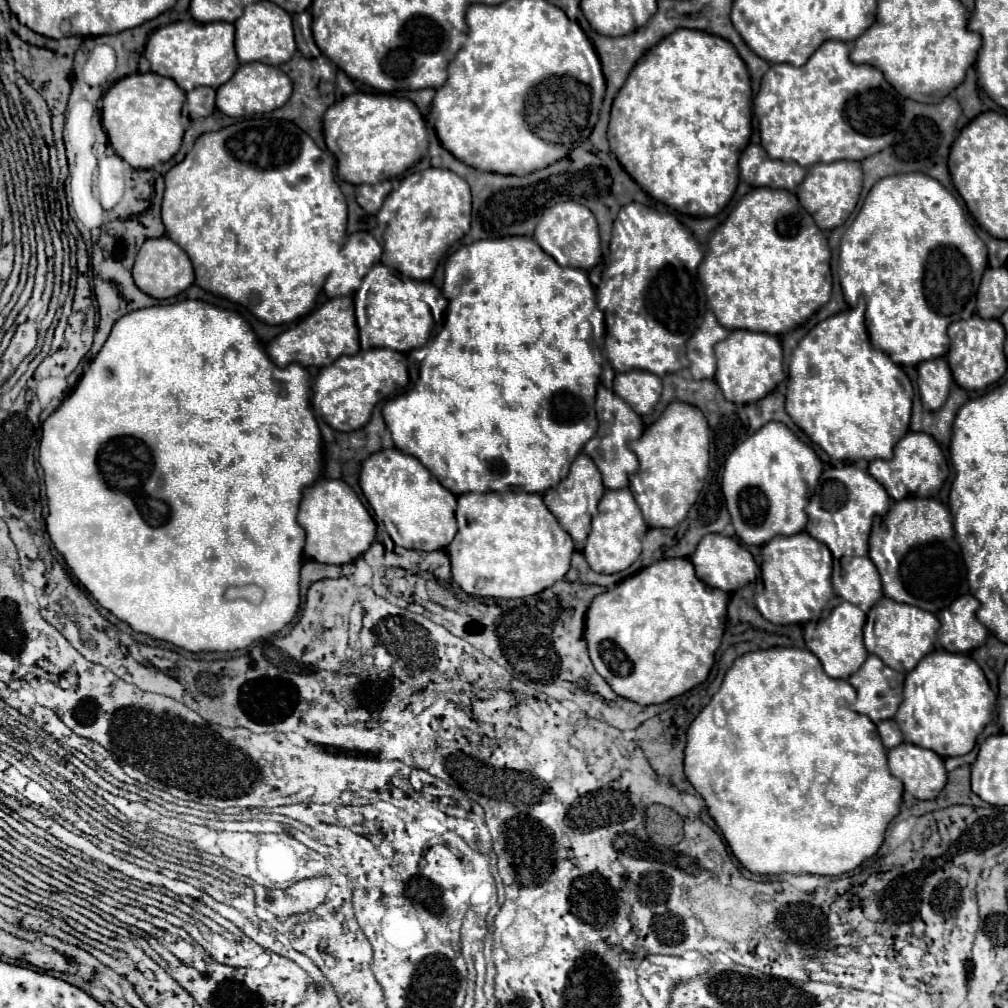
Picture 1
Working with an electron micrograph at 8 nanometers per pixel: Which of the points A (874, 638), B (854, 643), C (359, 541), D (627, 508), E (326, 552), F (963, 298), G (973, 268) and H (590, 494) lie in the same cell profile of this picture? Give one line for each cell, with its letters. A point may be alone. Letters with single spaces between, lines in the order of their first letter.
A
B
C E
D
F G
H

